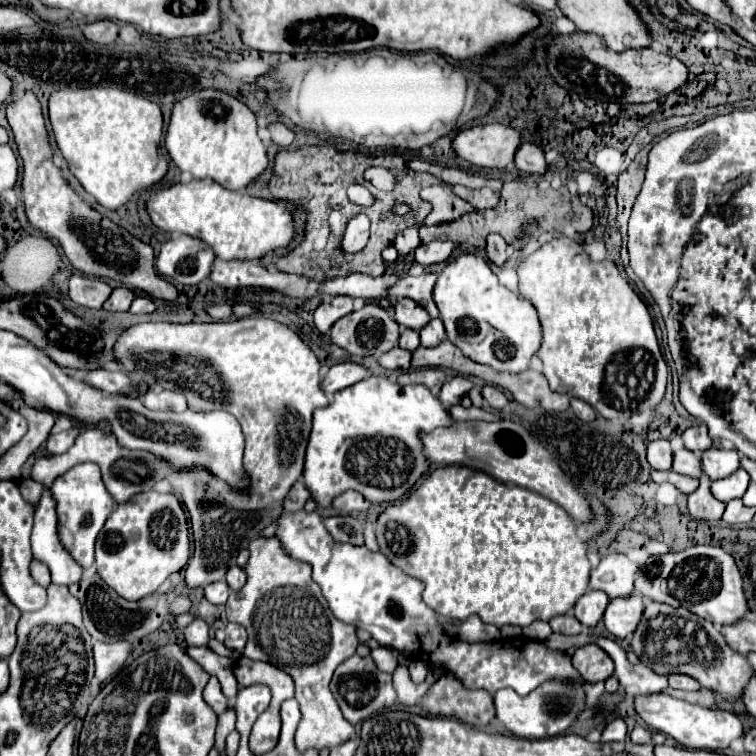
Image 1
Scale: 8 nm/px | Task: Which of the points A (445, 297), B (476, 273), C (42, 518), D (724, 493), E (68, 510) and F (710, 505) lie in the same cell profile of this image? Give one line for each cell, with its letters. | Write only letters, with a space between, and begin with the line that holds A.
A B
C
D
E
F

